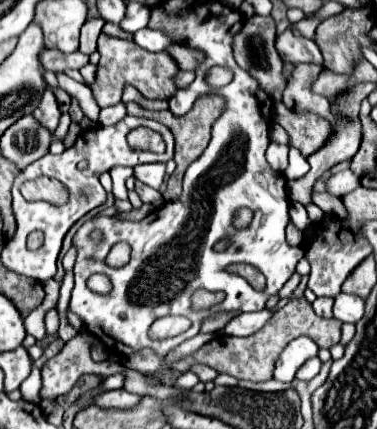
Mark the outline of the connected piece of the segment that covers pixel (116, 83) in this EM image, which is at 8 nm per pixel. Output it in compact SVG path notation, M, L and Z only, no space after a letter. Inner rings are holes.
M107 34L99 36L99 68L95 74L95 82L91 84L93 96L97 100L97 104L101 108L107 106L115 106L121 100L121 92L125 84L135 86L141 94L152 100L167 100L175 94L175 84L173 84L173 76L177 74L177 64L175 60L167 54L167 52L147 52L141 46L137 46L133 40L121 40L121 38L113 38ZM145 82L145 84L139 84Z

